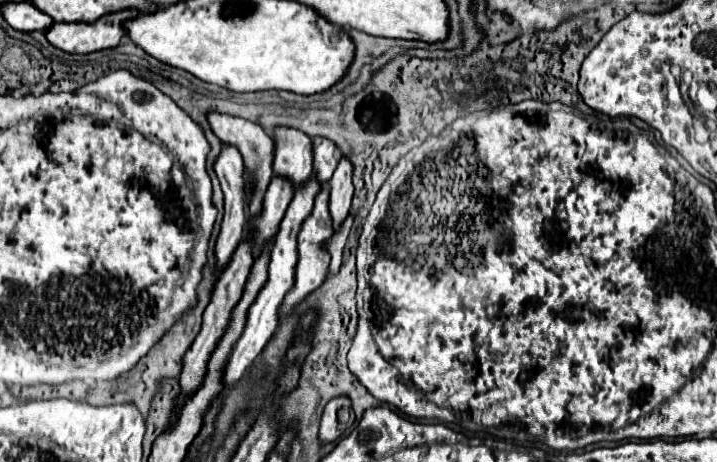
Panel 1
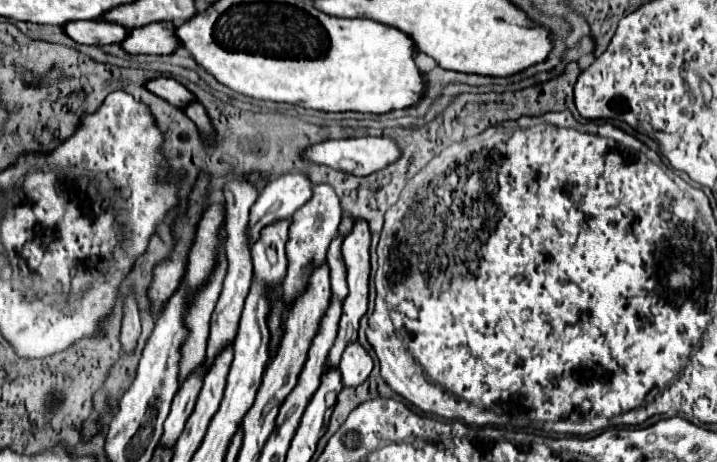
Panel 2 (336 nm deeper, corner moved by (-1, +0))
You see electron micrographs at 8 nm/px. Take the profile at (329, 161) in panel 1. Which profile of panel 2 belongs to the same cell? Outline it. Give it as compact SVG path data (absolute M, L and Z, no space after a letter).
M304 172L284 174L276 180L270 180L270 184L260 192L256 204L250 208L250 244L258 240L260 230L266 224L292 218L292 214L310 200L312 186L312 180Z

